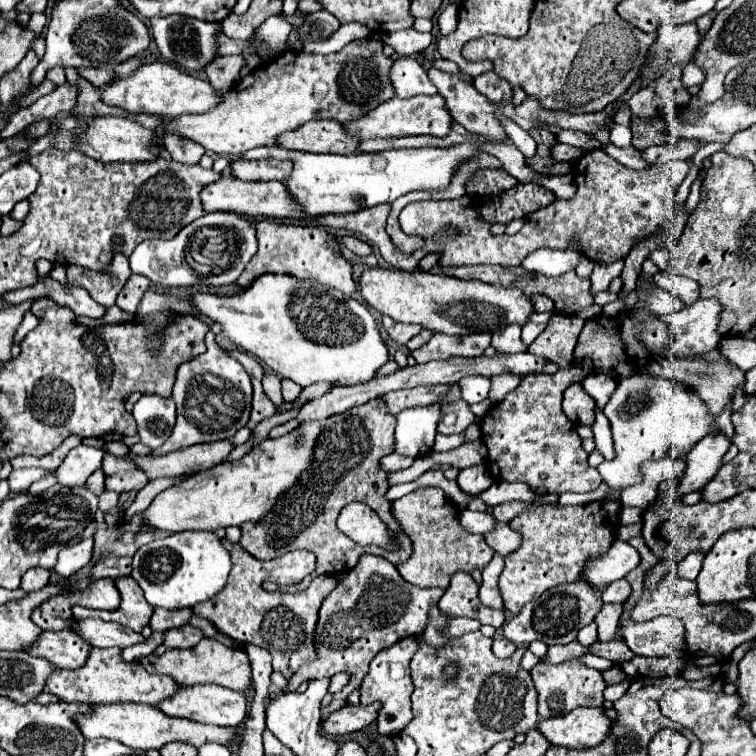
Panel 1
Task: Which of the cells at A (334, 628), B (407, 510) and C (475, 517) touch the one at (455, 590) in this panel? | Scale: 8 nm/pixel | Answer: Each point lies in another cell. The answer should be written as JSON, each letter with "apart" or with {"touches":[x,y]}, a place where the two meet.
{"A":{"touches":[440,598]},"B":{"touches":[454,574]},"C":"apart"}

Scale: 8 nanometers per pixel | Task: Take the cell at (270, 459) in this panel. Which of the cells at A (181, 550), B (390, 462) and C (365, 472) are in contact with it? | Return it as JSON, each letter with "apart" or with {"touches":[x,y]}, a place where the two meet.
{"A":{"touches":[192,530]},"B":"apart","C":{"touches":[294,484]}}

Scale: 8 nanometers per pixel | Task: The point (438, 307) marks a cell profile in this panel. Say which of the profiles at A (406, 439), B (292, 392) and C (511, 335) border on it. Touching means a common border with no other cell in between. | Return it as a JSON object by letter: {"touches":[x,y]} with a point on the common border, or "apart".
{"A":"apart","B":"apart","C":{"touches":[507,325]}}

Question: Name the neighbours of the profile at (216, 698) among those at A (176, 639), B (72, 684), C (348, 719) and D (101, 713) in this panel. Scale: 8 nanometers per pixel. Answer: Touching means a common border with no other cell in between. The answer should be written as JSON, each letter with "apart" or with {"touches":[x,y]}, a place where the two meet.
{"A":"apart","B":{"touches":[167,697]},"C":"apart","D":{"touches":[193,720]}}

